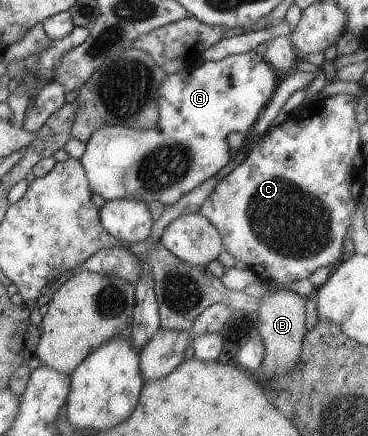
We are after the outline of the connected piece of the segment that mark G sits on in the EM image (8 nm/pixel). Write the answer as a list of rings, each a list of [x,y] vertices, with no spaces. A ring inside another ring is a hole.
[[[254,50],[165,74],[158,87],[158,121],[154,127],[103,125],[83,143],[85,148],[79,160],[89,190],[104,201],[125,199],[146,204],[158,202],[164,207],[172,205],[232,159],[227,135],[250,131],[277,83],[271,66]],[[134,161],[138,173],[142,173],[142,187],[126,191],[120,179]]]

